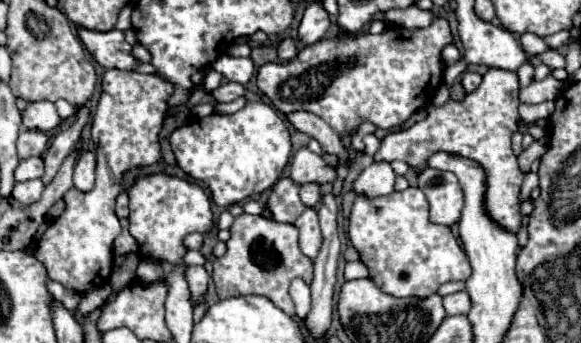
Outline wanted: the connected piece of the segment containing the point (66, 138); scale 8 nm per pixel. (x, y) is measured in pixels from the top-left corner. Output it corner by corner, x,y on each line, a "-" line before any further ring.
82,106
82,108
78,108
78,114
76,114
74,124
72,124
66,132
56,134
56,138
52,140
52,144
50,144
50,148
48,148
46,156
44,156
44,162
46,162
46,174
42,176
42,182
44,182
44,184
50,184
50,182
52,182
52,178
56,176
62,160
68,156
70,148
72,148
72,146
76,144
76,140
80,138
82,128
86,126
88,118
90,118
90,110
88,110
86,106

